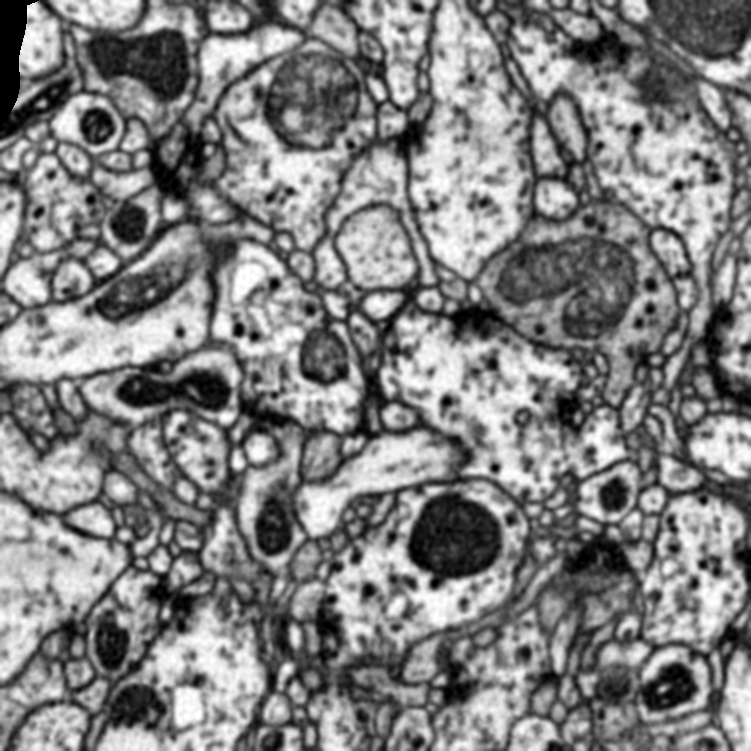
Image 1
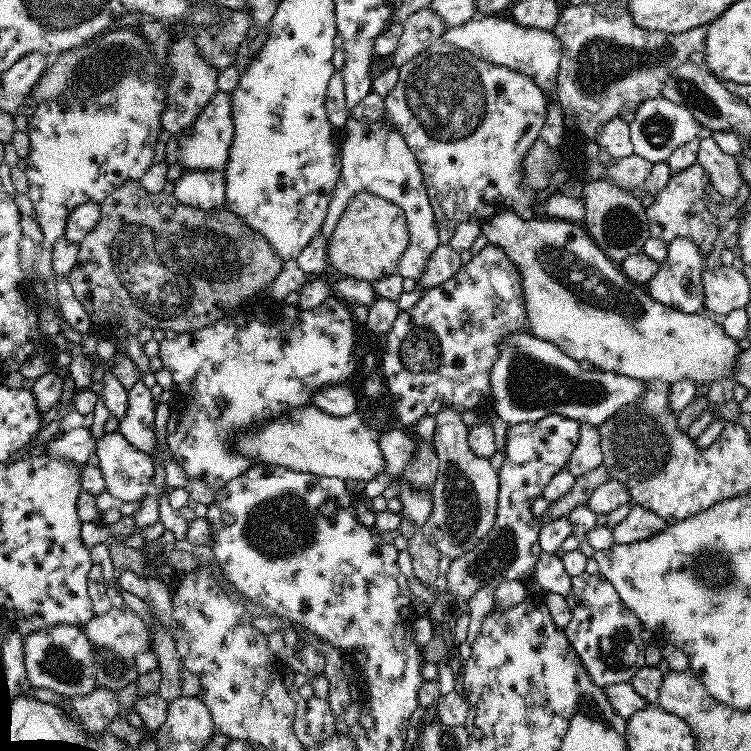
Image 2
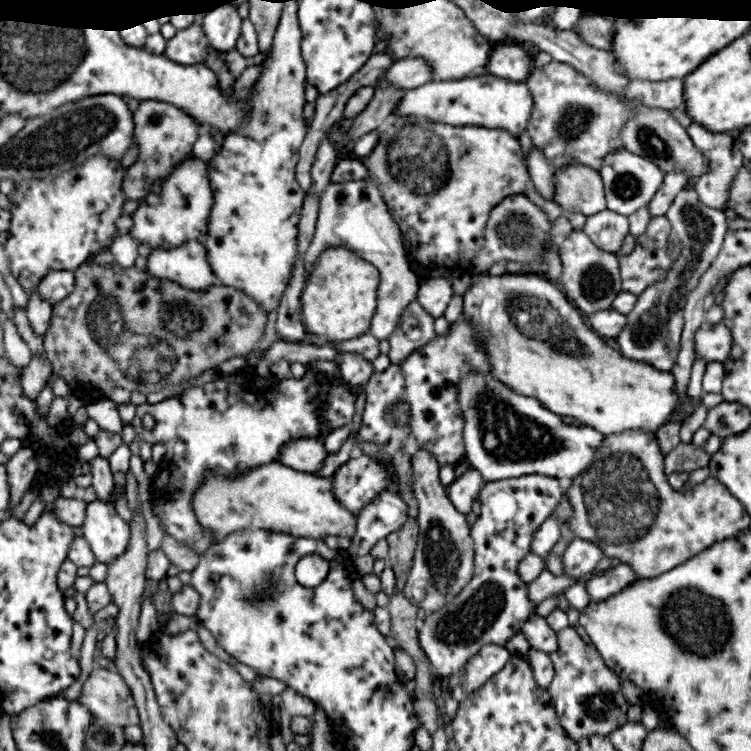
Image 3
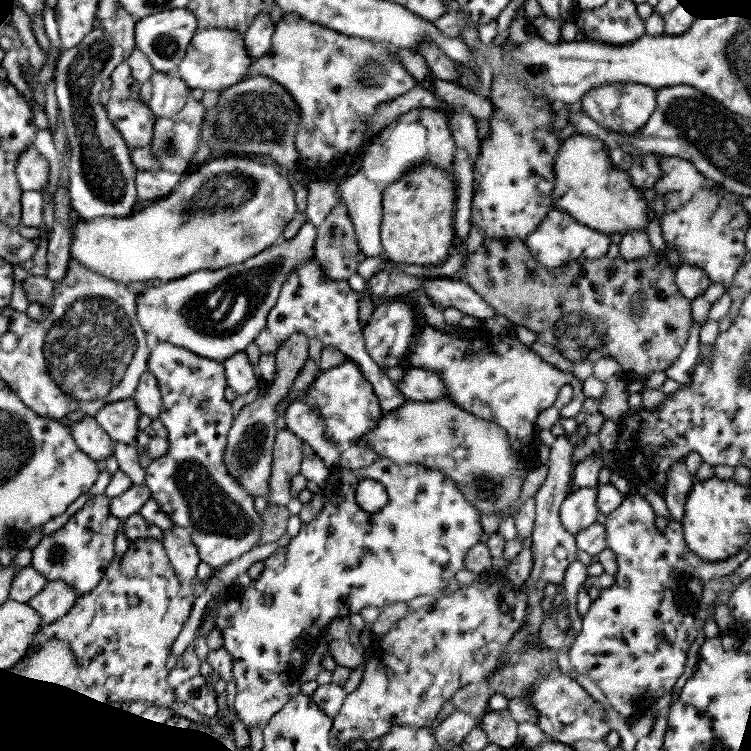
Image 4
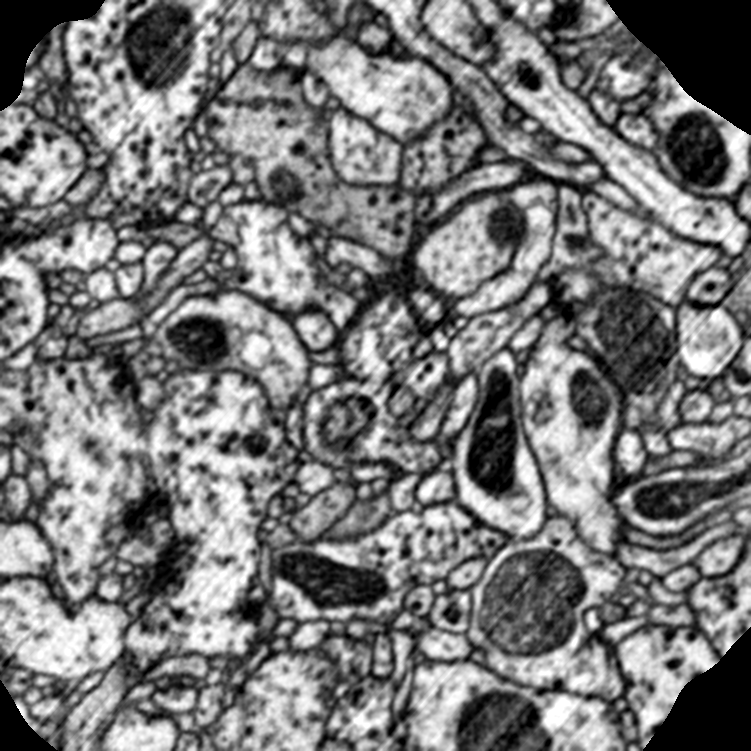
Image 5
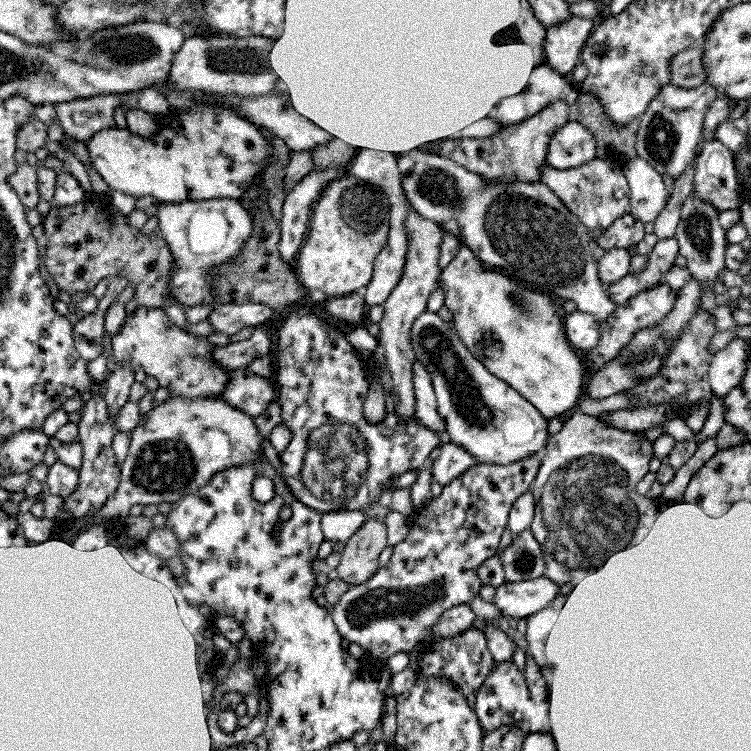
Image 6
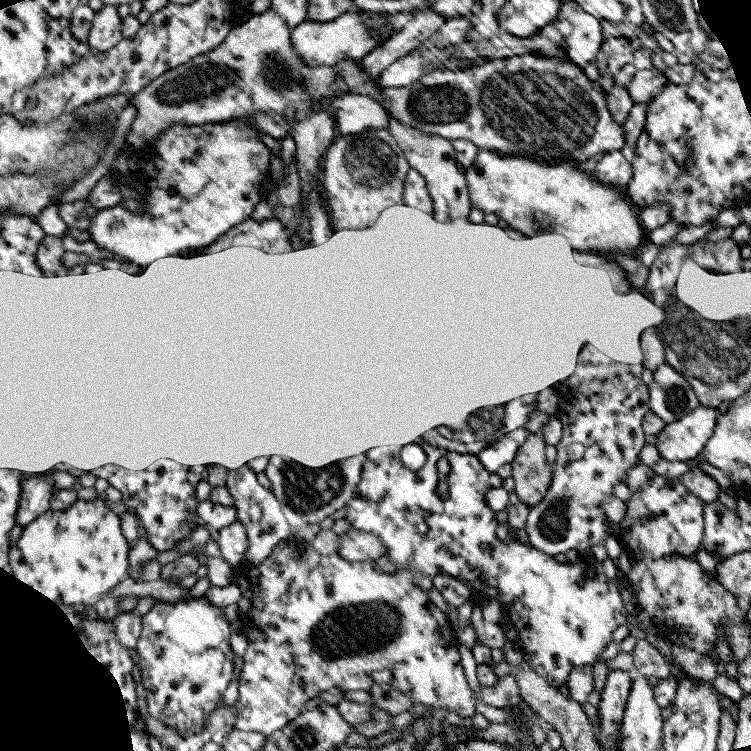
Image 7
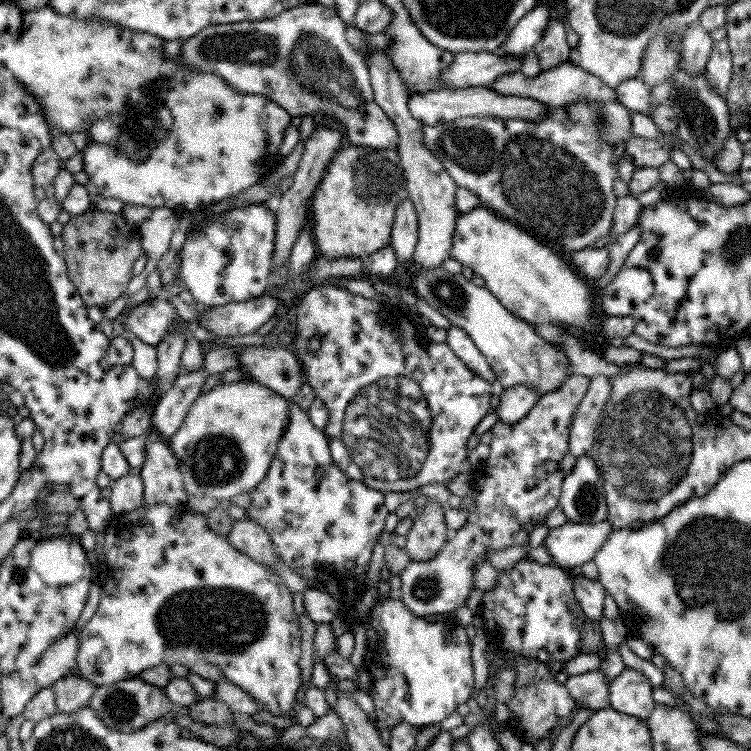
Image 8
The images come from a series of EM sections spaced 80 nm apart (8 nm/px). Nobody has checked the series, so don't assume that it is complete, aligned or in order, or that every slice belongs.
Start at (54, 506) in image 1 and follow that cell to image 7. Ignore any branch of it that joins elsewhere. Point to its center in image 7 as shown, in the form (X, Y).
(723, 333)

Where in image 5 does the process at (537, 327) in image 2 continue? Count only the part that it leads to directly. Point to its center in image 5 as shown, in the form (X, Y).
(570, 410)

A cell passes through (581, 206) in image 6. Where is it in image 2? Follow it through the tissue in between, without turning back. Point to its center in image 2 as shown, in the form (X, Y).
(615, 138)

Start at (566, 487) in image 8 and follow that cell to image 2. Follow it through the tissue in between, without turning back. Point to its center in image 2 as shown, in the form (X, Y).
(612, 494)

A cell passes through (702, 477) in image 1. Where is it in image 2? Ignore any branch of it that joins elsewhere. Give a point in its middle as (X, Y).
(79, 446)

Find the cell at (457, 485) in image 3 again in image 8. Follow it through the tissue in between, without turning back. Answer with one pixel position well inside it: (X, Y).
(513, 404)

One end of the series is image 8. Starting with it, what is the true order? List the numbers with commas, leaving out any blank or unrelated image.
8, 7, 6, 5, 4, 3, 2, 1

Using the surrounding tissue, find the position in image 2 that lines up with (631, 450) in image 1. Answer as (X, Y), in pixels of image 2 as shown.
(108, 428)

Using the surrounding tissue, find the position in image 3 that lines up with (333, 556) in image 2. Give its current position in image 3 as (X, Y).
(315, 618)

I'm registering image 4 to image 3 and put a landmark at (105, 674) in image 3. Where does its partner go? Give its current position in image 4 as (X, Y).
(544, 649)

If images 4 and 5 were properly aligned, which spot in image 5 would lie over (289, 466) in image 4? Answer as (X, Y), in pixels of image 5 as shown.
(324, 498)

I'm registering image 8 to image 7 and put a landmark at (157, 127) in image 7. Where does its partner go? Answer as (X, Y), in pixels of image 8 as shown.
(184, 77)

